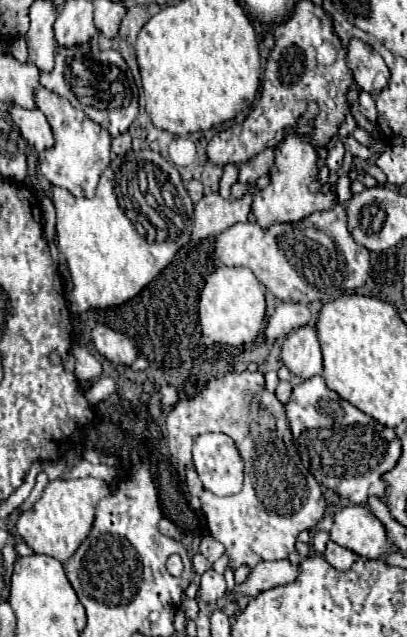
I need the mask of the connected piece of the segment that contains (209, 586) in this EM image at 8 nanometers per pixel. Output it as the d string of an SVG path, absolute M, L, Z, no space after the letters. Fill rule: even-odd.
M207 570L203 576L201 576L201 586L199 586L199 596L205 600L205 602L217 602L225 596L227 592L227 584L225 584L225 578L223 574L215 572L215 570Z

